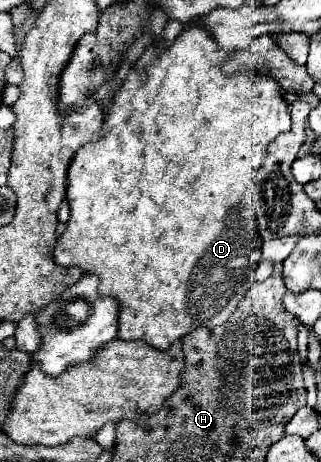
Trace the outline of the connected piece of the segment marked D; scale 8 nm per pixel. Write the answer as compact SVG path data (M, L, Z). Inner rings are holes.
M196 23L186 25L184 31L162 51L158 51L156 47L148 47L144 55L138 59L136 67L128 73L122 87L114 93L108 117L102 125L100 139L88 143L82 151L78 151L74 163L70 165L68 191L66 191L66 199L70 203L70 221L66 231L56 241L54 259L62 267L80 267L84 275L96 275L100 279L98 295L114 297L118 301L118 339L122 341L142 339L156 349L168 349L174 341L182 339L184 335L188 335L198 327L222 325L236 311L238 303L246 297L246 291L250 291L254 283L254 273L260 261L260 247L262 247L258 209L267 213L265 201L262 201L262 191L258 189L254 175L258 173L258 167L262 167L266 149L268 155L270 145L276 143L282 137L282 133L290 131L290 105L284 101L278 83L270 77L262 75L250 77L248 71L230 77L224 75L222 63L230 55L232 53L218 49L216 41L206 33L206 29ZM140 71L148 75L146 83L140 81Z

